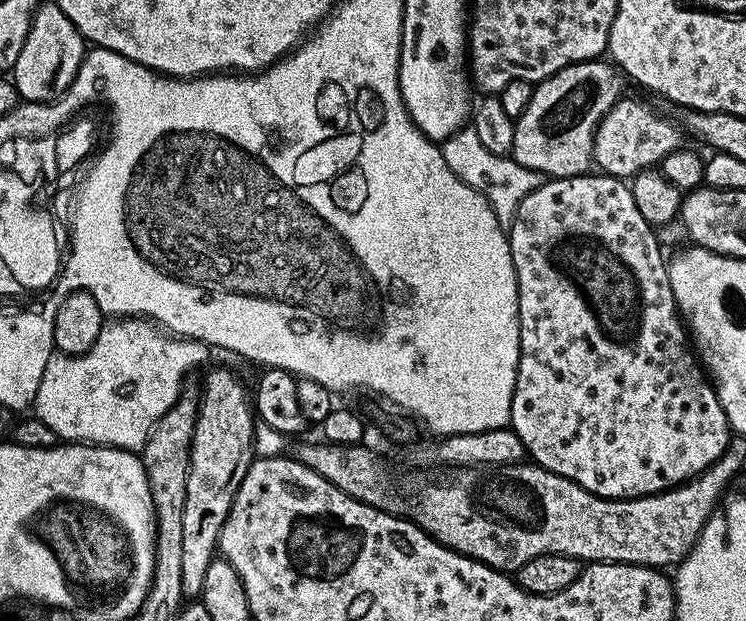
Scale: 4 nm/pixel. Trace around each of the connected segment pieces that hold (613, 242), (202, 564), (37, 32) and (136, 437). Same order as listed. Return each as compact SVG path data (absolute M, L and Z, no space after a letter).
M603 174L592 175L545 179L522 200L516 217L507 229L508 245L516 271L520 317L520 361L512 395L510 427L518 434L525 453L541 468L574 481L603 500L637 500L639 496L667 492L677 484L701 476L728 449L730 429L716 397L715 387L690 343L686 325L676 307L666 256L660 253L660 244L652 233L655 232L653 225L642 218L642 210L638 210L632 197L632 189L623 179Z
M216 368L204 380L197 407L191 464L188 467L186 501L182 514L182 586L184 596L199 597L206 569L215 559L222 526L246 470L254 459L253 434L256 418L239 380L228 370Z
M41 3L32 20L30 34L26 36L26 46L22 46L22 54L18 54L18 62L14 62L10 70L10 81L16 87L19 99L40 106L43 100L63 97L82 66L85 51L86 41L74 22L62 14L56 3Z
M72 290L59 301L58 348L72 356L53 354L46 362L42 382L34 397L34 416L43 422L45 428L54 430L61 441L98 444L105 448L125 448L127 452L136 452L143 449L148 433L162 414L174 406L186 384L184 375L207 358L210 348L201 340L165 334L147 318L116 318L108 322L112 324L105 328L104 320L106 313L98 306L91 291Z

